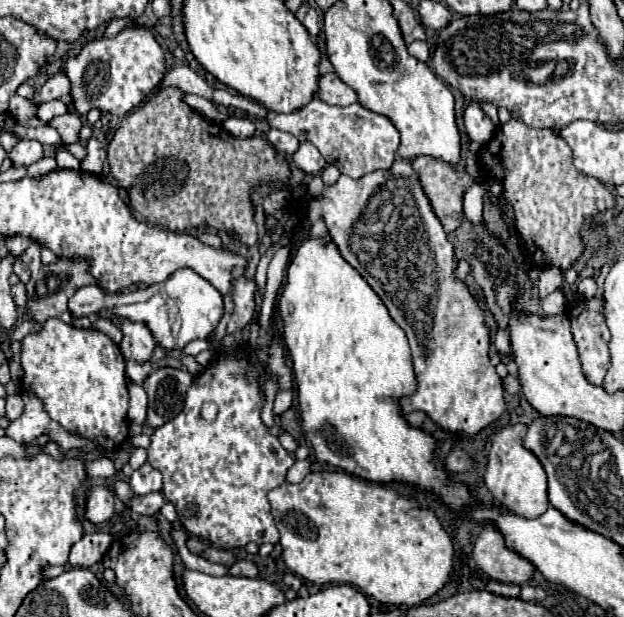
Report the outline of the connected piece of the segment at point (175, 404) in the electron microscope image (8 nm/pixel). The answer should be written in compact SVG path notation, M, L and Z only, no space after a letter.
M158 368L144 380L148 394L148 416L146 426L160 428L170 422L184 406L186 390L192 384L192 376L186 370Z

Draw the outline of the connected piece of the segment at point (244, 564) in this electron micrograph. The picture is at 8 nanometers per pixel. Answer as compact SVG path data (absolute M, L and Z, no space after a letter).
M238 560L232 568L230 568L232 576L246 576L246 578L256 578L258 576L258 568L252 560Z

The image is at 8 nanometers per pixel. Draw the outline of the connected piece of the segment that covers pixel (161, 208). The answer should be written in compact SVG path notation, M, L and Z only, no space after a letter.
M178 88L162 90L152 102L138 106L128 114L122 126L114 132L108 146L110 172L120 186L128 188L130 206L146 216L148 222L166 226L172 232L186 232L190 228L214 228L224 232L234 232L244 246L256 246L256 224L252 220L254 210L248 192L254 184L278 178L286 182L290 178L290 168L280 170L282 162L270 144L262 138L234 138L218 124L204 120L198 112L190 110L182 102L182 92Z

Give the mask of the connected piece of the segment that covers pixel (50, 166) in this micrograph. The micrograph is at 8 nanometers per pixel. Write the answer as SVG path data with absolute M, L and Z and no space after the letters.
M40 158L38 162L34 162L34 164L30 164L28 166L28 176L32 176L32 178L38 178L38 176L42 176L42 174L48 174L48 172L52 172L56 168L56 160L54 158Z

